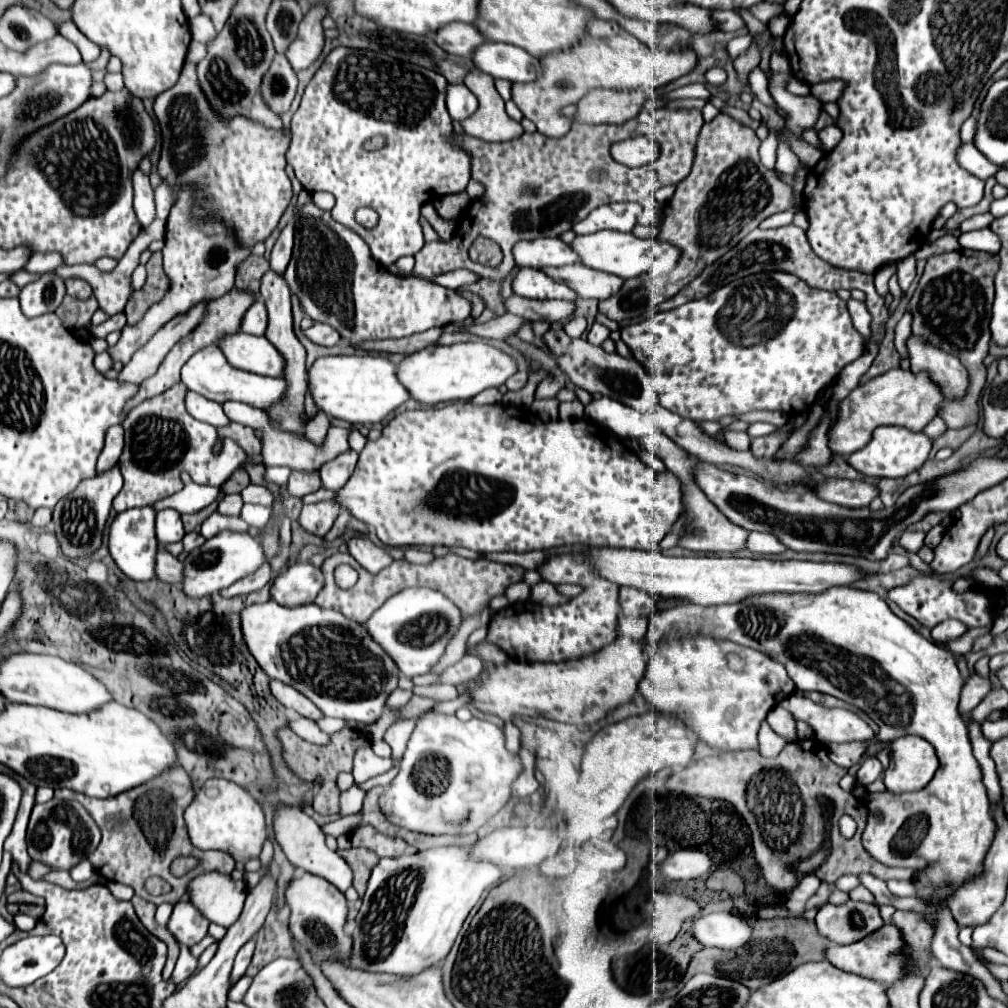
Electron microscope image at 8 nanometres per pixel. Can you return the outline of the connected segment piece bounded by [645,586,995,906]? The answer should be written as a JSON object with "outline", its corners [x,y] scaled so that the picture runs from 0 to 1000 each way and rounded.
{"outline":[[[828,581],[818,589],[755,589],[751,593],[737,593],[731,599],[701,603],[670,599],[666,603],[652,603],[644,611],[644,625],[640,631],[642,641],[652,641],[660,629],[705,629],[749,643],[775,657],[793,685],[822,688],[856,704],[874,722],[874,734],[888,734],[892,730],[916,730],[922,734],[932,752],[930,768],[918,784],[906,788],[882,788],[880,784],[862,788],[862,812],[856,823],[856,839],[868,853],[880,859],[906,861],[910,889],[934,899],[939,897],[939,891],[951,879],[975,865],[975,851],[985,835],[987,815],[983,812],[979,784],[973,776],[973,762],[963,748],[959,718],[949,706],[957,673],[943,647],[910,629],[900,617],[890,613],[868,587]]]}

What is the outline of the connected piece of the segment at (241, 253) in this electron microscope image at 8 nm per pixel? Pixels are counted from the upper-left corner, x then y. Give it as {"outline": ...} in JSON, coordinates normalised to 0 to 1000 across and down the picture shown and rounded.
{"outline":[[[180,188],[178,198],[170,206],[168,218],[166,218],[166,234],[164,234],[164,246],[162,246],[162,266],[168,274],[168,288],[164,290],[162,298],[152,302],[150,308],[142,313],[142,317],[134,323],[124,323],[120,329],[120,335],[114,343],[108,345],[108,351],[112,357],[120,357],[122,361],[128,359],[128,355],[144,343],[148,335],[168,317],[172,317],[176,312],[188,310],[197,300],[213,298],[221,292],[225,292],[231,286],[233,280],[233,268],[235,264],[247,254],[247,246],[235,244],[229,230],[219,224],[219,220],[195,220],[189,214],[191,204],[191,192],[189,188]]]}

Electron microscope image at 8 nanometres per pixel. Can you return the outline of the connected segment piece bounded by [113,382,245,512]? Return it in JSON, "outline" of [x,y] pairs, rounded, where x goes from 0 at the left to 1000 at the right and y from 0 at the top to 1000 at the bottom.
{"outline":[[[176,379],[162,391],[136,401],[126,411],[122,419],[124,446],[118,454],[124,480],[112,496],[114,508],[150,502],[152,498],[178,488],[182,484],[180,466],[184,466],[195,480],[217,484],[243,456],[243,448],[227,435],[221,435],[219,448],[211,450],[209,431],[215,431],[215,425],[189,415],[184,405],[184,391],[186,383],[182,379]]]}

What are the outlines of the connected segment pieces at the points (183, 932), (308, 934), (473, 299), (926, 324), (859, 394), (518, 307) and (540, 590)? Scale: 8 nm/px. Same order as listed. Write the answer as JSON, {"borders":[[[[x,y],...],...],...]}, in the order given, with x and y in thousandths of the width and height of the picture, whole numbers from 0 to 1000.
{"borders":[[[[184,891],[172,899],[172,907],[166,915],[166,923],[178,937],[186,940],[197,937],[205,929],[207,913],[201,911]]],[[[303,865],[297,871],[291,871],[283,883],[283,897],[289,903],[287,923],[291,931],[307,940],[313,954],[318,952],[344,952],[348,942],[348,931],[340,925],[344,911],[344,893],[328,875],[318,869]]],[[[457,290],[457,294],[459,294],[459,296],[463,296],[463,298],[467,300],[467,315],[469,315],[469,317],[473,317],[473,315],[477,313],[477,310],[481,308],[481,302],[479,302],[479,298],[477,298],[475,294],[467,292],[467,290]]],[[[949,248],[943,252],[934,252],[934,254],[926,254],[920,258],[918,270],[912,278],[912,284],[902,300],[902,310],[906,313],[906,321],[904,321],[904,329],[906,333],[914,333],[918,339],[922,339],[924,343],[930,343],[934,347],[938,347],[939,351],[945,351],[953,357],[953,361],[959,365],[961,373],[963,373],[963,385],[961,391],[963,395],[959,395],[959,403],[961,409],[969,409],[969,397],[971,397],[971,389],[977,381],[977,363],[975,363],[975,355],[981,349],[981,339],[983,339],[983,329],[981,329],[981,317],[983,317],[983,304],[985,304],[985,276],[991,268],[991,260],[989,254],[985,252],[975,252],[975,250],[961,250],[961,248]]],[[[882,367],[850,383],[838,397],[832,399],[832,409],[822,427],[822,446],[826,450],[846,450],[854,446],[870,423],[896,423],[902,427],[916,427],[918,421],[930,413],[930,403],[936,399],[932,385],[920,371],[904,371],[902,367]]],[[[513,292],[503,296],[499,302],[503,310],[525,315],[525,319],[543,317],[547,321],[566,313],[570,308],[570,302],[563,298],[527,298],[527,296],[517,296]]],[[[535,577],[533,581],[529,581],[527,595],[535,597],[535,599],[543,599],[543,601],[553,601],[553,599],[564,597],[564,593],[555,589],[553,583],[549,579],[545,579],[545,577]]]]}

